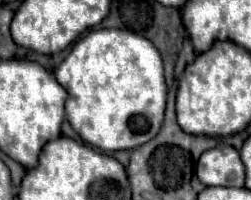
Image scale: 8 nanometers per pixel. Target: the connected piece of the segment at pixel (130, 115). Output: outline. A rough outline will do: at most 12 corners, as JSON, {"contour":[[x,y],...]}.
{"contour":[[94,29],[54,75],[102,151],[160,131],[166,81],[146,37]]}

